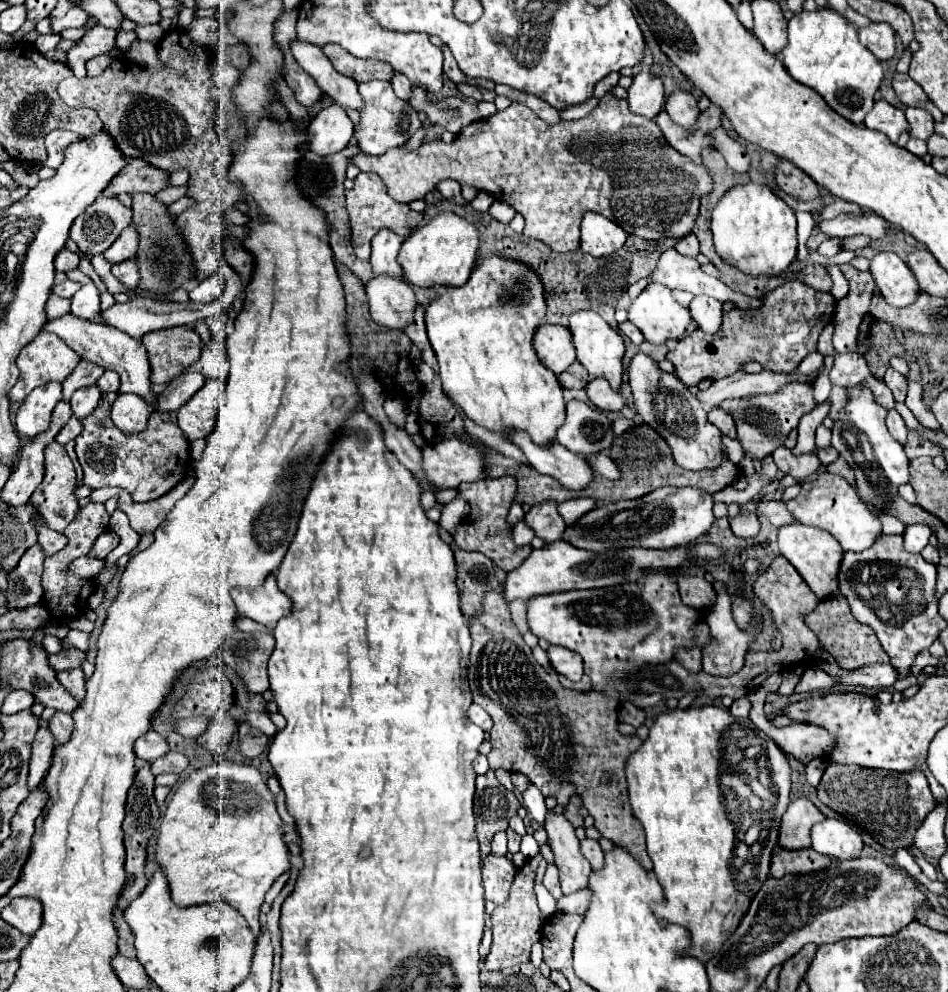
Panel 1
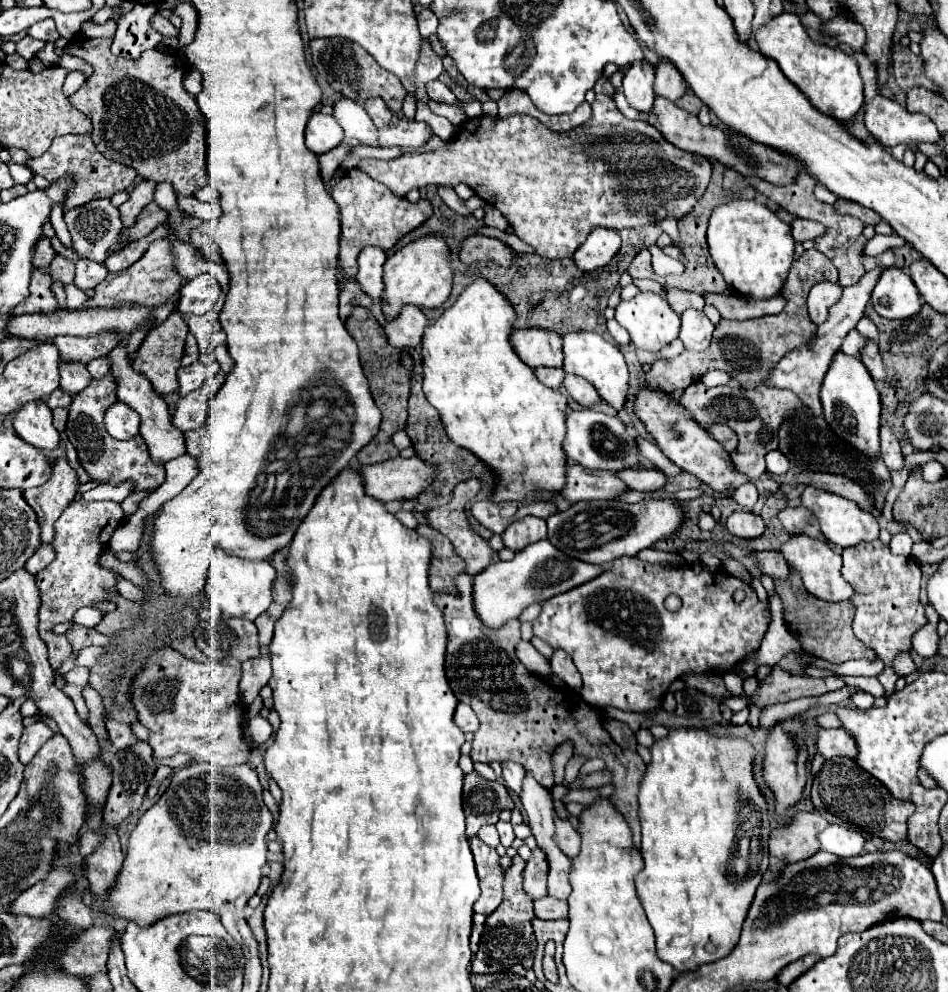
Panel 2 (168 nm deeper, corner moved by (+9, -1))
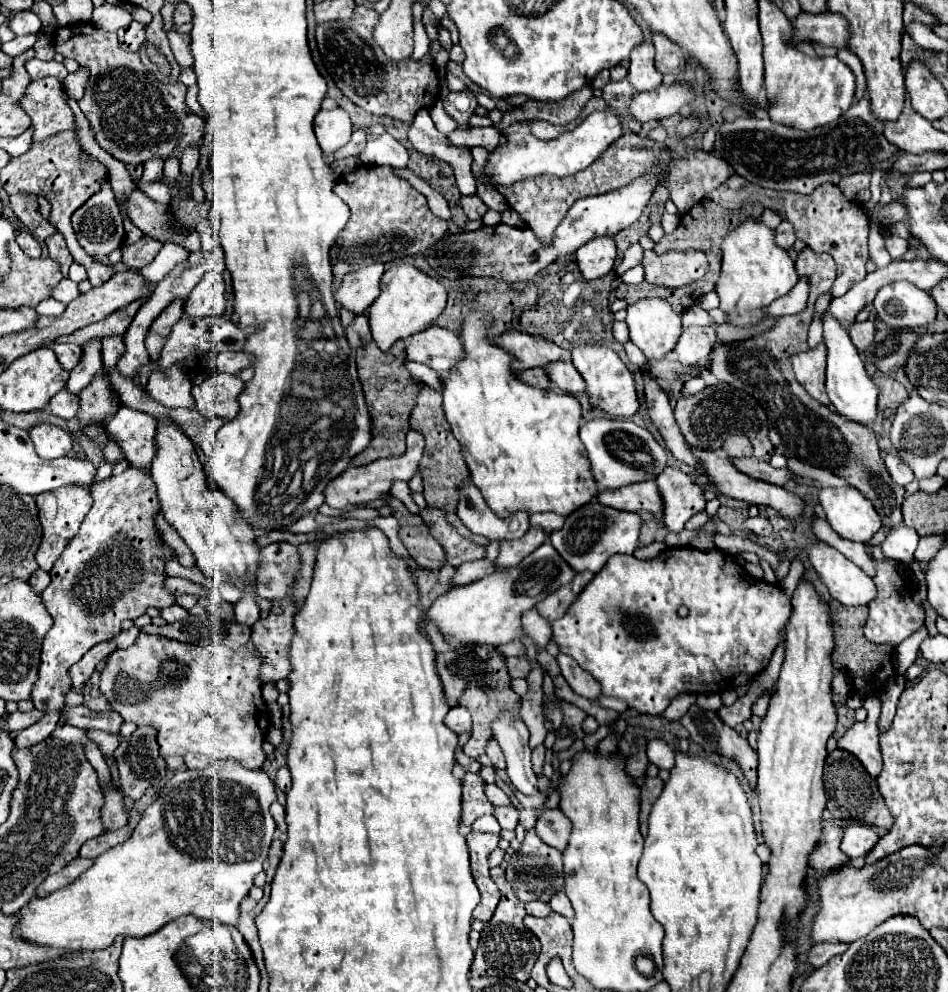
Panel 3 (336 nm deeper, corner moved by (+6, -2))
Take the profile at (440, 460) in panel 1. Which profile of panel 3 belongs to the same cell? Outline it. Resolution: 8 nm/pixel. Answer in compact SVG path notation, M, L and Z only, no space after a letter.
M408 431L406 434L407 450L400 458L382 458L376 460L368 466L360 466L360 468L346 468L340 476L336 476L334 480L328 482L328 486L324 488L324 502L330 508L346 508L346 506L358 506L376 498L382 498L382 494L386 494L390 490L390 486L396 481L408 482L417 472L419 462L423 455L425 441L423 436L416 431Z

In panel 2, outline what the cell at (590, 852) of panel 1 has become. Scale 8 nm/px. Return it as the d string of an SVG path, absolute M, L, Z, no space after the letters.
M555 817L557 823L557 845L567 857L577 857L581 851L581 835L571 827L569 821L561 821Z

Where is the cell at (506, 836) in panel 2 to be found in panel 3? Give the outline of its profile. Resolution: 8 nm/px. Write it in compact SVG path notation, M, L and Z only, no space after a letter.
M494 806L494 816L506 830L514 830L518 824L518 810L514 806Z

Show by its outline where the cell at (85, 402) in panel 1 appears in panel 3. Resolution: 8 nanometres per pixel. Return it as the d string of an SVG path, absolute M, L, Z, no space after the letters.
M52 342L52 344L48 344L48 348L56 354L58 362L60 362L62 368L68 370L68 372L76 366L76 362L78 362L80 356L82 356L82 348L76 346L76 344L56 344L56 342Z

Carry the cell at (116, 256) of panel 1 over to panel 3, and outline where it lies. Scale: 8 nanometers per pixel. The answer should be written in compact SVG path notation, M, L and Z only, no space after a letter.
M148 160L144 162L144 172L142 172L142 180L144 182L154 182L156 178L160 178L162 174L162 160Z

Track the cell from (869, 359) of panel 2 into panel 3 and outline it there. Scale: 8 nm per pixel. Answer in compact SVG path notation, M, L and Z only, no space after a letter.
M866 320L866 322L854 322L854 324L850 324L848 332L850 332L850 338L852 338L854 346L862 352L862 350L866 350L872 344L876 330L874 330L874 322Z

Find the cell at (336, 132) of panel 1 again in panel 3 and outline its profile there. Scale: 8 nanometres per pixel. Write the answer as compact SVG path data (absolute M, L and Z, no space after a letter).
M320 110L314 118L314 132L322 152L334 154L338 148L346 146L352 136L352 122L346 110Z

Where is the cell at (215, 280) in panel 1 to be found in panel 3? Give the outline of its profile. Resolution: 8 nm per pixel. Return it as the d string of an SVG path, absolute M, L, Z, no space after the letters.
M208 272L192 288L188 300L184 302L184 312L188 316L222 316L226 310L226 286L222 274Z

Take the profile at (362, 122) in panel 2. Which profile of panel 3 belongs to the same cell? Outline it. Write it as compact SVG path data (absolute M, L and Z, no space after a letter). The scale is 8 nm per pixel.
M390 134L388 136L378 136L370 138L366 150L358 156L364 164L378 164L378 166L392 166L392 168L406 168L408 166L408 150L394 140Z

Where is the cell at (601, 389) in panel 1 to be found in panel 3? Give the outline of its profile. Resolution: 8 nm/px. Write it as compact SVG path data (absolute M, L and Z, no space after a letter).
M552 362L548 364L546 368L546 374L550 378L550 382L554 382L560 390L568 392L568 394L578 394L578 392L584 392L584 380L582 376L576 372L574 364L572 362Z

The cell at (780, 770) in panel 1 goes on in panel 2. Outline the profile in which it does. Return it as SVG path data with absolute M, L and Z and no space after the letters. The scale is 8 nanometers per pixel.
M679 727L679 729L671 729L667 737L663 737L663 739L655 739L655 743L649 747L649 751L651 751L651 763L647 765L645 775L641 777L641 783L639 783L639 795L637 795L637 799L639 799L639 821L641 821L641 833L643 833L643 839L641 839L641 855L643 855L643 861L645 861L645 869L635 877L635 889L637 889L637 895L639 895L639 901L641 901L643 909L645 909L645 913L647 913L647 919L649 919L653 931L655 931L655 939L657 939L657 955L659 955L659 959L665 961L665 963L669 963L669 965L673 965L677 971L689 971L689 969L697 969L697 965L701 965L701 963L711 963L711 961L717 961L717 959L729 955L729 951L737 945L737 939L739 939L739 933L741 933L741 923L745 921L745 911L749 909L749 903L753 901L755 889L757 889L757 885L759 885L761 879L763 879L763 875L757 875L757 871L747 871L745 875L737 875L737 881L733 881L731 875L729 875L729 879L725 879L725 863L709 863L709 859L731 859L731 853L735 851L735 843L733 843L733 811L737 811L737 795L733 795L733 791L737 791L737 787L745 787L745 791L749 791L749 799L753 799L753 803L757 803L757 807L761 807L761 811L765 811L765 807L767 807L767 799L765 799L763 793L759 791L757 781L755 781L755 777L753 777L753 763L755 763L755 753L757 753L757 751L755 751L753 743L747 741L747 739L743 739L743 737L719 737L719 735L715 735L715 733L709 733L705 727Z

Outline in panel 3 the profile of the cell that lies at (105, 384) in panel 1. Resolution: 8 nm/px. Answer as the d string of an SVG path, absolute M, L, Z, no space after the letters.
M106 336L102 338L102 358L104 358L104 368L116 366L120 356L124 354L124 338L122 336Z

